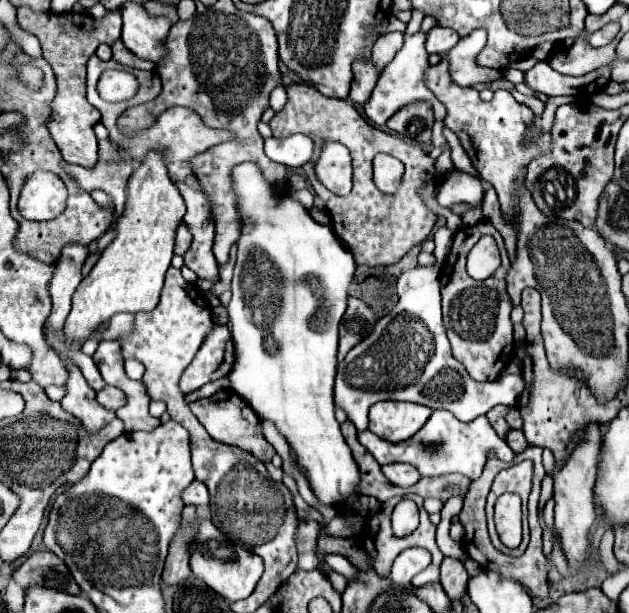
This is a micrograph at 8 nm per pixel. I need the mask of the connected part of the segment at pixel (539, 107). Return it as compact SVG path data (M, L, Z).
M513 89L510 92L519 103L524 103L529 106L529 108L531 108L531 110L533 110L537 116L541 116L541 114L543 114L543 108L545 108L545 104L543 104L539 98L527 97L523 94L520 94L516 89Z

